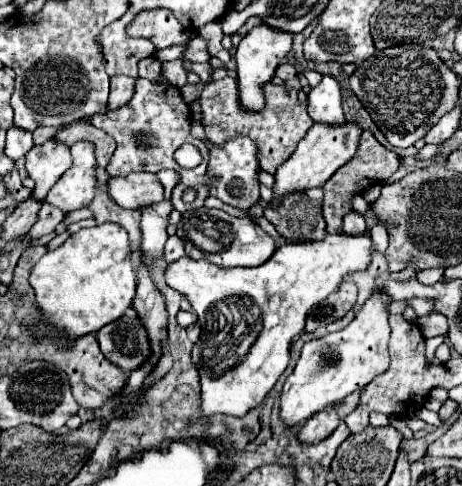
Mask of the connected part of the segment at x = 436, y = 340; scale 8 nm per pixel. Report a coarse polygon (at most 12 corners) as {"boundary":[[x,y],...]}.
{"boundary":[[443,335],[426,339],[426,365],[432,365],[434,351]]}

